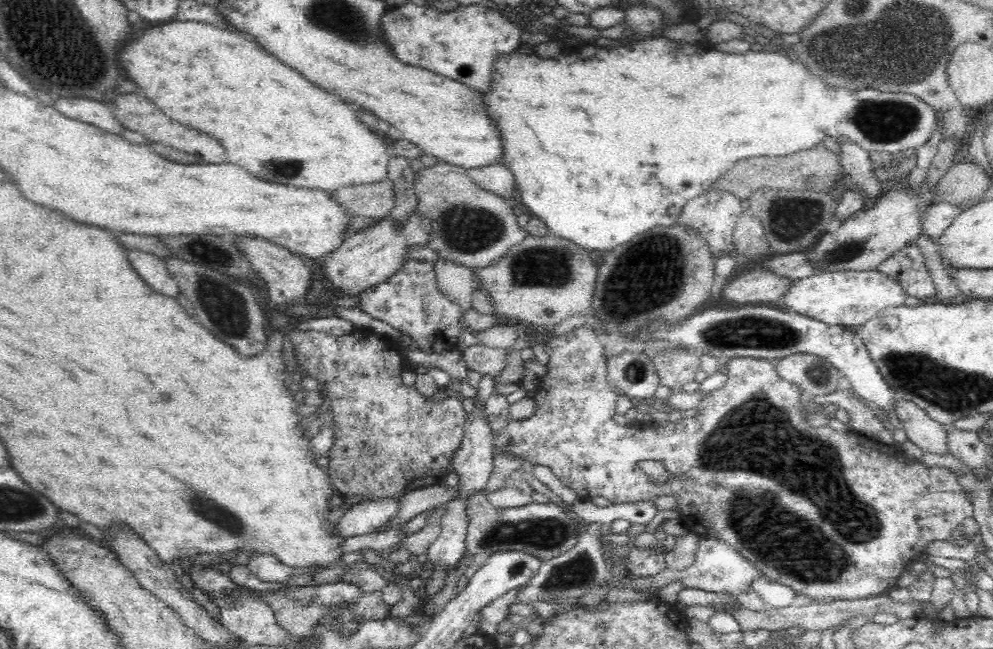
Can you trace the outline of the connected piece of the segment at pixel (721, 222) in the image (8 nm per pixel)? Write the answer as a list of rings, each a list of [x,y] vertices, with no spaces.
[[[712,188],[706,194],[701,194],[686,202],[686,206],[684,206],[684,210],[682,210],[680,218],[678,218],[678,225],[696,231],[708,243],[708,247],[710,247],[712,255],[714,255],[714,260],[721,255],[730,255],[739,259],[735,252],[733,233],[738,218],[744,211],[741,207],[741,201],[736,195],[728,191]]]

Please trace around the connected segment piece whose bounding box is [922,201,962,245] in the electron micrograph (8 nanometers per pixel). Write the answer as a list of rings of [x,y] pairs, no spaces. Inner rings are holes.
[[[942,201],[926,207],[922,214],[922,234],[929,237],[938,245],[940,236],[946,232],[946,228],[962,214],[958,205]]]

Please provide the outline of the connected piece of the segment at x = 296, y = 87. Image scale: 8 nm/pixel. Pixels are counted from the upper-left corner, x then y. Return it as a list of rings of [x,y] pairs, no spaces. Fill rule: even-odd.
[[[174,20],[168,24],[150,26],[146,30],[142,30],[140,38],[134,38],[120,50],[120,64],[126,70],[126,76],[132,78],[144,90],[146,98],[150,98],[168,118],[216,138],[226,148],[228,162],[246,168],[256,178],[262,178],[266,182],[270,180],[270,182],[278,182],[278,184],[290,184],[290,186],[298,186],[298,188],[318,188],[318,190],[332,193],[343,186],[380,182],[388,176],[390,144],[387,137],[375,131],[373,127],[360,124],[356,120],[354,112],[338,96],[318,90],[318,87],[310,84],[300,72],[290,70],[290,66],[286,66],[286,63],[280,62],[273,54],[266,52],[249,34],[228,28],[223,29],[214,24]]]

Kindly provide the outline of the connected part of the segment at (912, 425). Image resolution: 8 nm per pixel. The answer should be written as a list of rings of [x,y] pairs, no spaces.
[[[898,399],[894,412],[907,432],[907,438],[917,444],[922,452],[949,454],[948,431],[939,422],[930,418],[926,411],[906,399]]]

